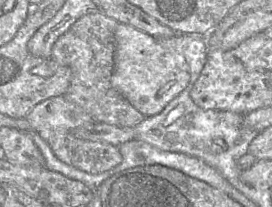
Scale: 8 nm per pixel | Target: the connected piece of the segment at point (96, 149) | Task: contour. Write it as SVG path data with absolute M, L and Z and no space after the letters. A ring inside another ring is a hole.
M64 96L47 99L36 105L25 117L33 132L37 133L62 162L91 174L106 172L122 162L118 146L78 139L73 135L77 127L94 123L90 116L78 105Z

